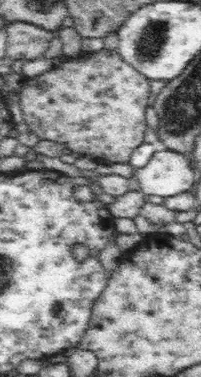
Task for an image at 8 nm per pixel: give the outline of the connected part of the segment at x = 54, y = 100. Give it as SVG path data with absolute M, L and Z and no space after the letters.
M98 50L92 54L82 54L80 58L64 60L52 70L46 70L38 76L24 78L18 92L18 104L22 108L24 122L40 140L52 140L54 144L66 148L66 152L74 152L80 156L102 158L110 164L130 164L134 150L144 144L146 130L150 130L146 122L150 96L150 80L140 76L136 68L124 62L116 50Z

